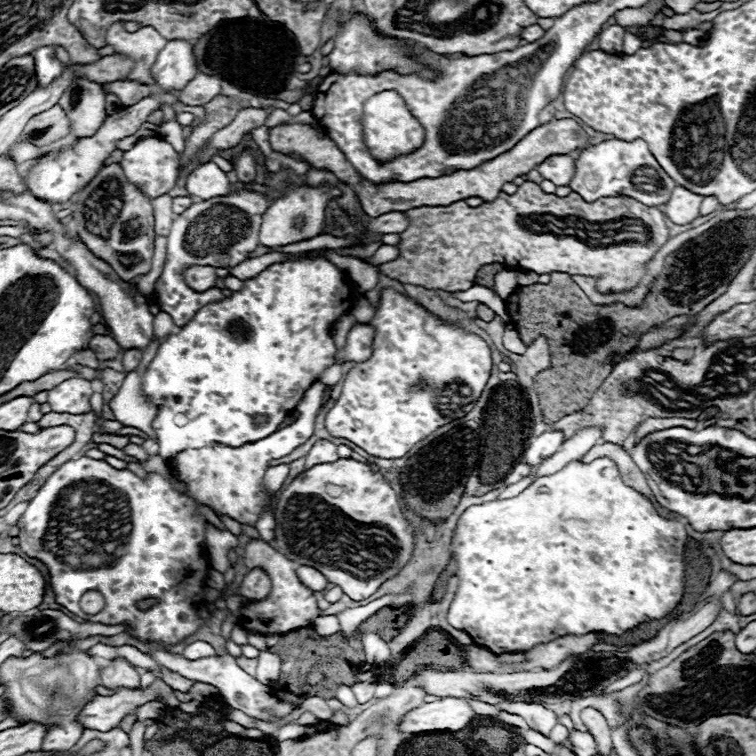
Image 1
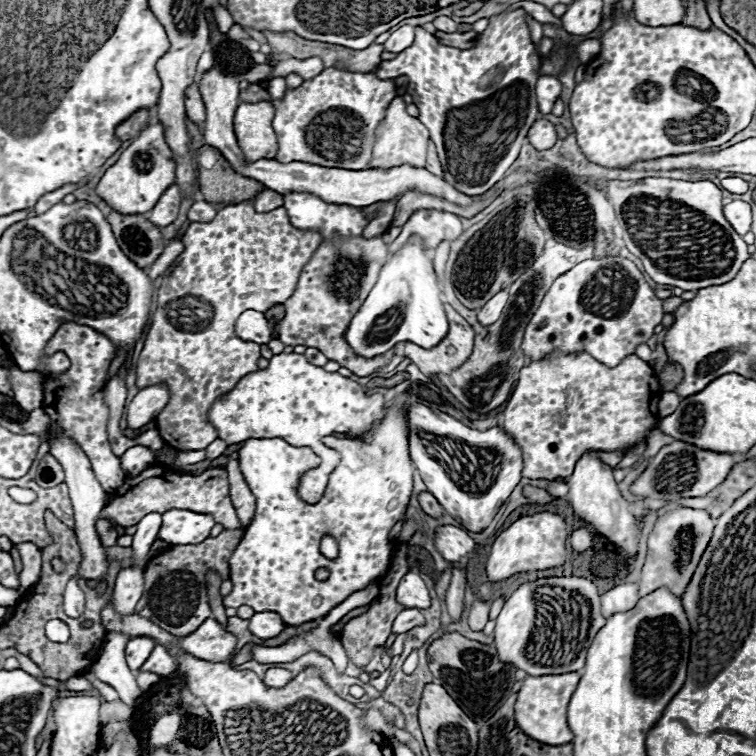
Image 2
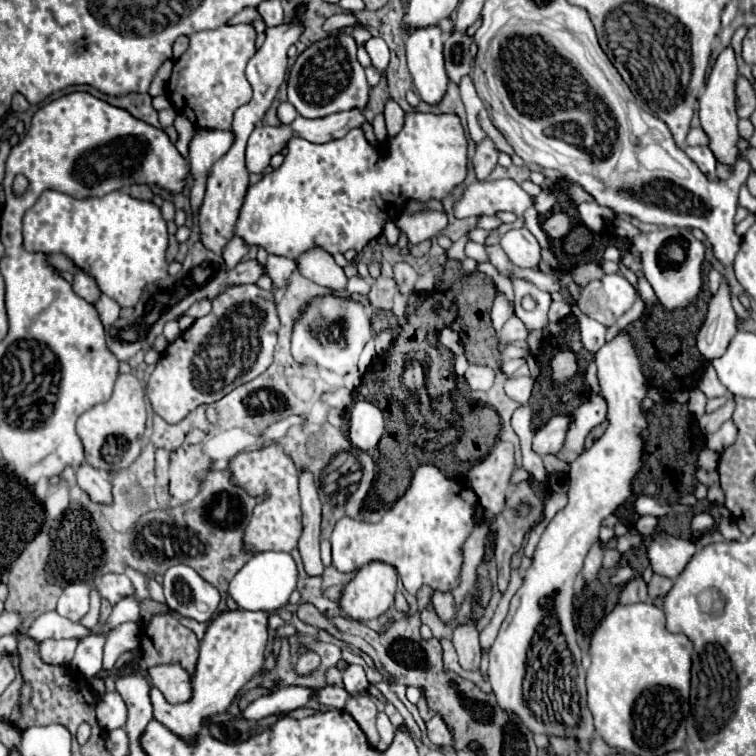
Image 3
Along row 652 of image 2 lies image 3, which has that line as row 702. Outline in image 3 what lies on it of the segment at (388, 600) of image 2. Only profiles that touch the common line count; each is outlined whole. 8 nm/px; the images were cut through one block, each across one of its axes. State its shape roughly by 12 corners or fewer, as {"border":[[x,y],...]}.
{"border":[[352,696],[344,710],[356,720],[374,748],[376,730],[376,704],[366,696]]}

